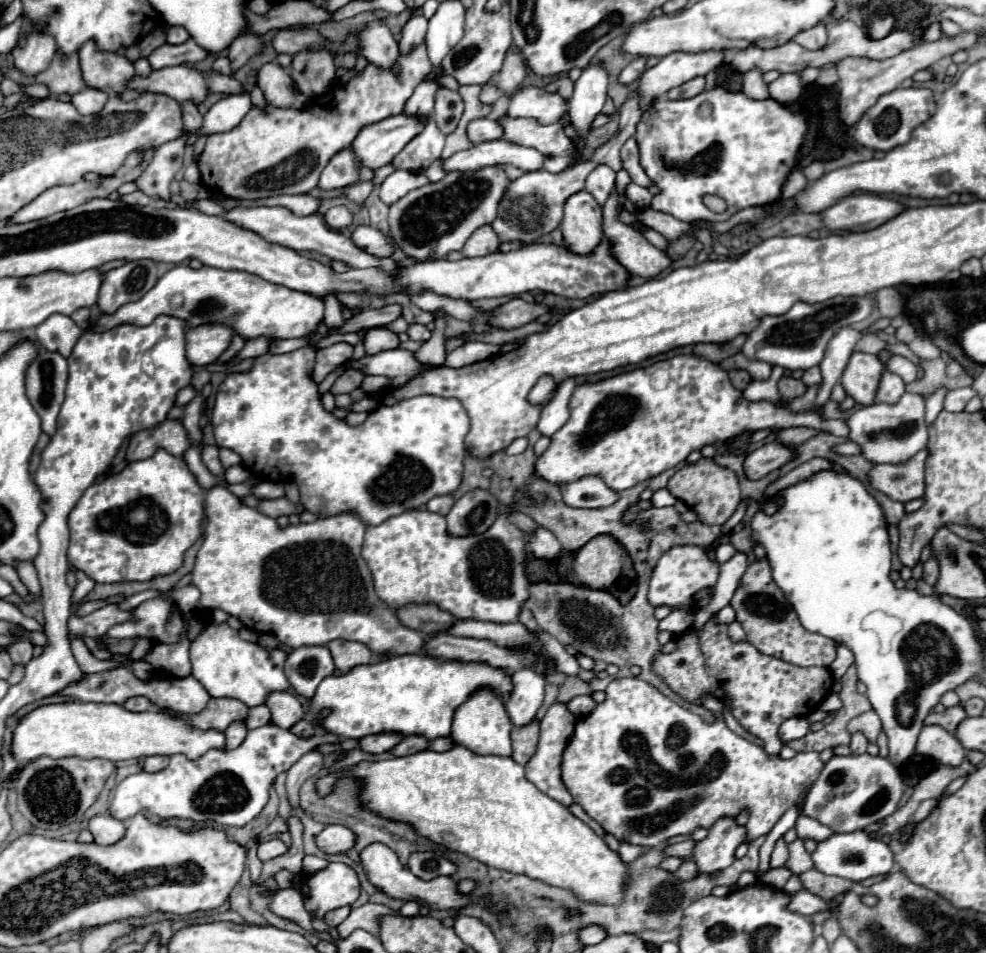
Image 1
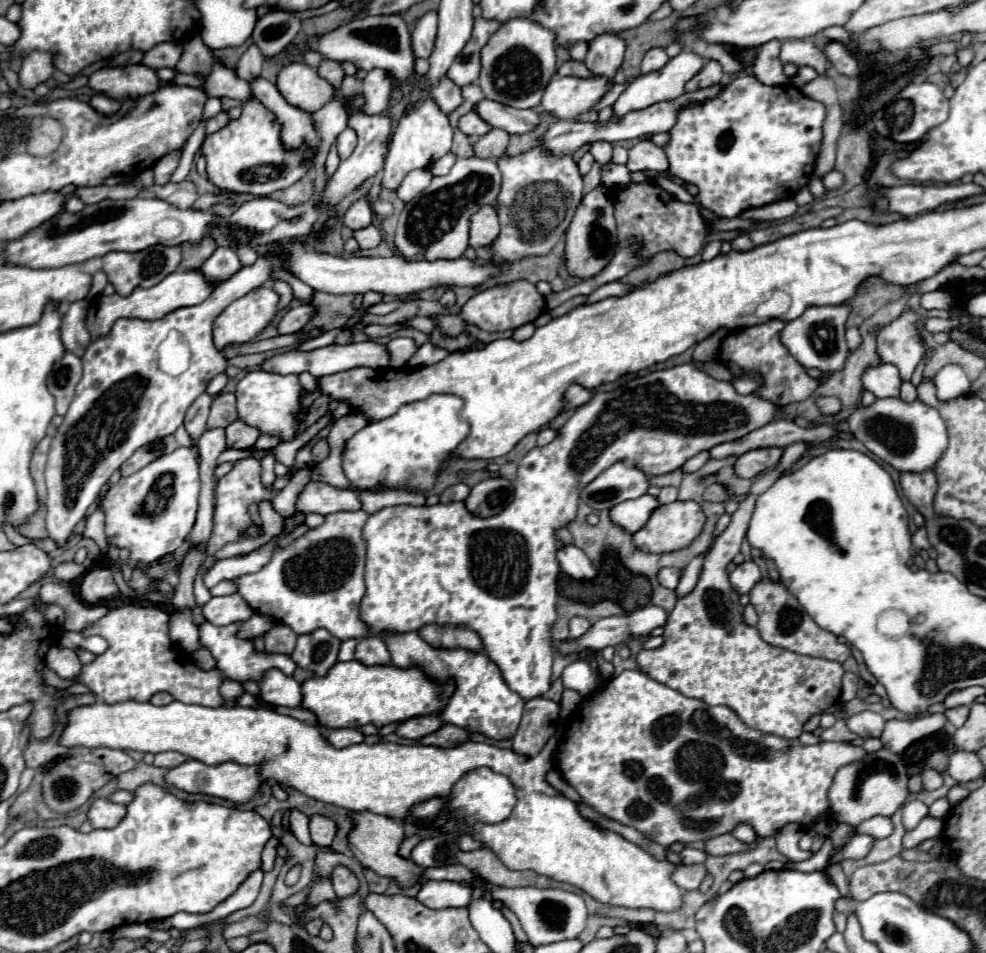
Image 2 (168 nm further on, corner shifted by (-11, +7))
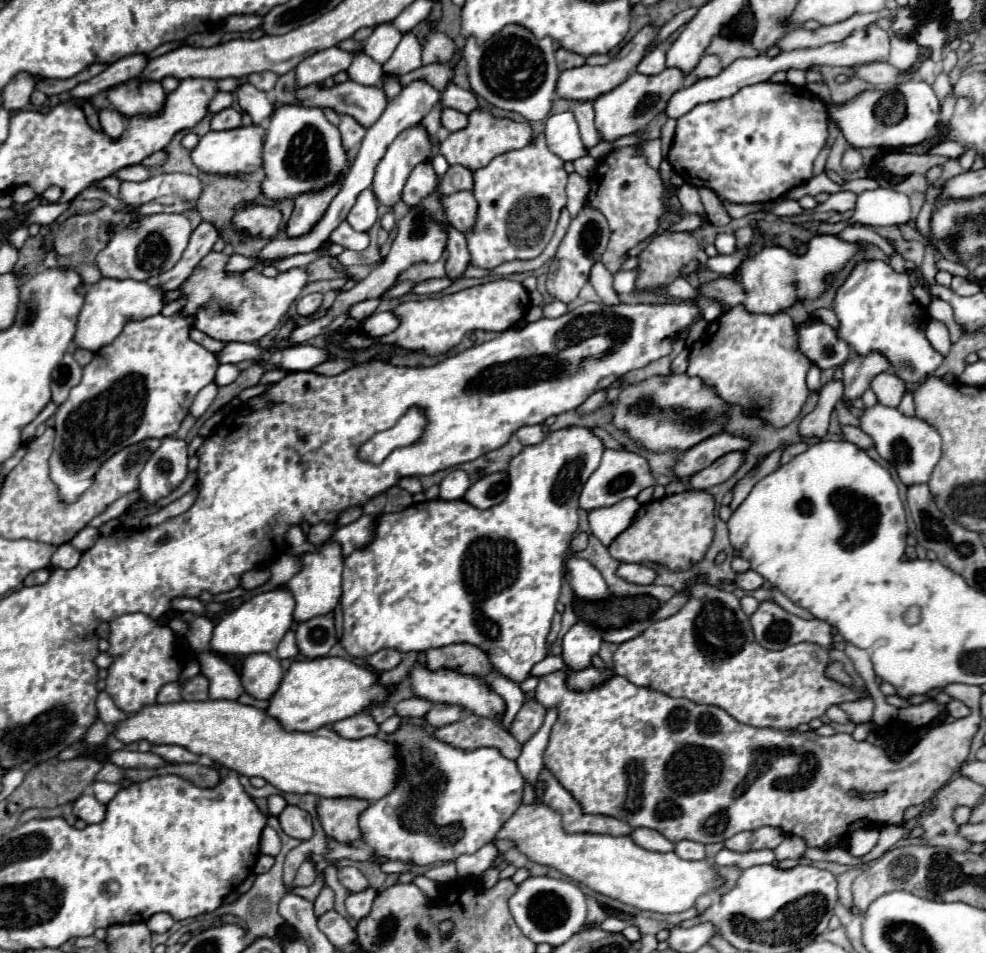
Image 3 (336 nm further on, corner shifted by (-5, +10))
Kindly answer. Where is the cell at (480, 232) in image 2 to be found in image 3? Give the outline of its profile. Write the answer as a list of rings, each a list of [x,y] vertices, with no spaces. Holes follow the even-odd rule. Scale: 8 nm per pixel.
[[[459,191],[451,197],[443,199],[443,207],[447,213],[447,221],[461,233],[467,233],[475,225],[475,217],[479,211],[479,205],[471,191]]]

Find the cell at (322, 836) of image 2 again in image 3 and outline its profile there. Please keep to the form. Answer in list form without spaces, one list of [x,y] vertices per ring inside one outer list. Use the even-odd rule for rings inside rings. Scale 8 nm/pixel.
[[[293,805],[285,807],[285,811],[279,815],[279,823],[289,837],[295,837],[301,841],[313,837],[311,815],[299,807],[293,807]]]

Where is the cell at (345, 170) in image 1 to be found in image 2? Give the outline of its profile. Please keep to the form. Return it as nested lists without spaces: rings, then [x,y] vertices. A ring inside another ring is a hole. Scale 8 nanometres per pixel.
[[[345,128],[339,136],[337,136],[337,150],[339,150],[339,156],[345,160],[351,156],[353,148],[357,144],[357,134],[353,128]]]

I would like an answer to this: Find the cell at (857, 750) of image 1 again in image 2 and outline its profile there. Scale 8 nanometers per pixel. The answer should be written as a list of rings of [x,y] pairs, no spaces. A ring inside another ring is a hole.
[[[859,712],[849,716],[845,722],[847,728],[861,738],[879,738],[885,728],[885,720],[875,712]]]

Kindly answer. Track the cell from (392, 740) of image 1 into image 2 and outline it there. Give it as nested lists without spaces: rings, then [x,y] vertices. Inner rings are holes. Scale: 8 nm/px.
[[[431,714],[431,716],[417,716],[417,718],[409,718],[405,720],[397,734],[403,736],[403,738],[413,738],[413,740],[419,740],[427,734],[433,734],[437,732],[439,728],[443,726],[443,720],[437,716],[437,714]]]

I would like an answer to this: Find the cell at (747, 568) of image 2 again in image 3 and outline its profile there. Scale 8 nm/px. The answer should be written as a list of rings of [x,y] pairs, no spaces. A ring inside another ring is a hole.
[[[749,569],[745,573],[737,573],[735,585],[745,589],[745,591],[753,591],[753,589],[759,589],[763,585],[763,577],[759,573],[755,573],[753,569]]]

